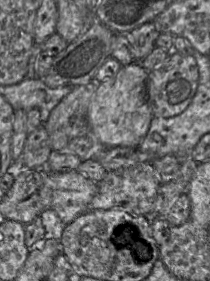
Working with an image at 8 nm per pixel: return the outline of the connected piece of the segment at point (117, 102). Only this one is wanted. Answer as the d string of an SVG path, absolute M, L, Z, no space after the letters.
M140 62L122 66L108 79L96 83L87 116L91 129L107 148L138 148L149 131L154 116L147 100L147 76Z

